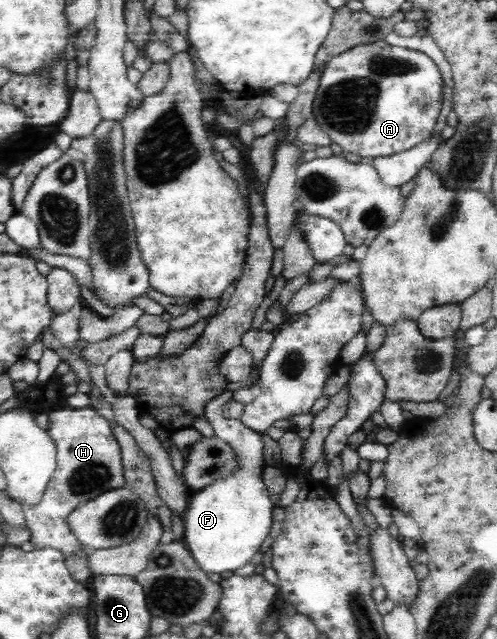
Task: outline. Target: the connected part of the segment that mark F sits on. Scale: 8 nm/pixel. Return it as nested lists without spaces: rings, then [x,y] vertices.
[[[226,390],[211,400],[206,405],[205,415],[216,437],[232,447],[239,467],[232,474],[193,492],[182,517],[185,528],[182,542],[186,544],[200,570],[206,574],[216,572],[229,575],[248,564],[270,534],[272,513],[275,510],[270,499],[271,493],[262,481],[262,470],[266,466],[262,452],[262,434],[244,426],[238,419],[223,415],[223,406],[233,396],[234,392]]]

